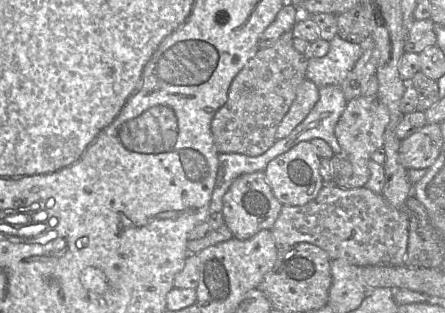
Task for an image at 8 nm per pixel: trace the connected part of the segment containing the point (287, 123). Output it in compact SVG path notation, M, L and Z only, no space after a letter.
M305 78L297 88L296 97L277 128L276 140L287 137L310 113L319 99L319 88Z

